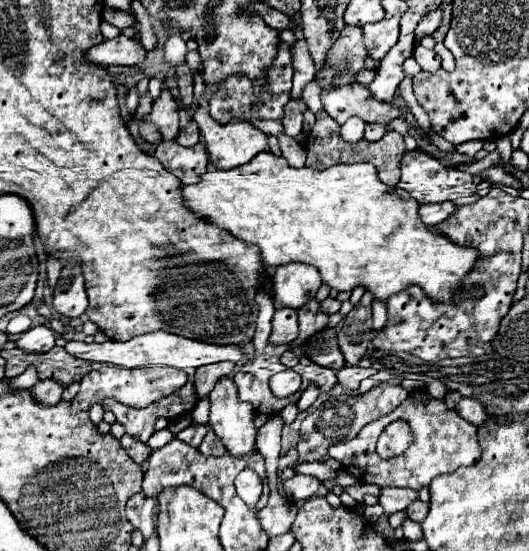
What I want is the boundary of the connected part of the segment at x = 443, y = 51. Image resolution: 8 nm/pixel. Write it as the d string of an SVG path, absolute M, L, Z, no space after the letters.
M436 43L436 47L434 47L434 51L442 57L442 69L446 69L446 71L452 71L454 69L454 57L452 57L452 53L442 45L442 43Z

